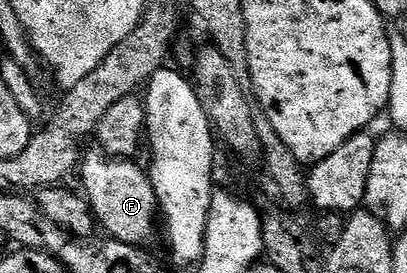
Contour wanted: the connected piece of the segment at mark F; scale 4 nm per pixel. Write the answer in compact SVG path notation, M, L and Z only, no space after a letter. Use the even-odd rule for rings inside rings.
M100 151L86 152L79 165L83 196L93 209L96 224L106 229L108 236L123 244L144 246L159 229L159 214L155 191L148 172L133 159L114 159Z

